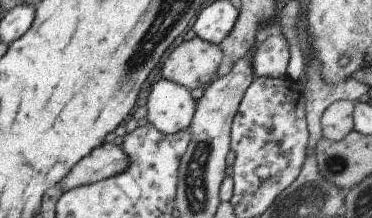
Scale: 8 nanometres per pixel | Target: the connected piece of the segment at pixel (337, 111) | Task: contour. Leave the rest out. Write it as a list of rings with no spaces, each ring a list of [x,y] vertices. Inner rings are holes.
[[[336,100],[322,112],[322,135],[330,141],[340,141],[353,129],[353,103],[349,100]]]

